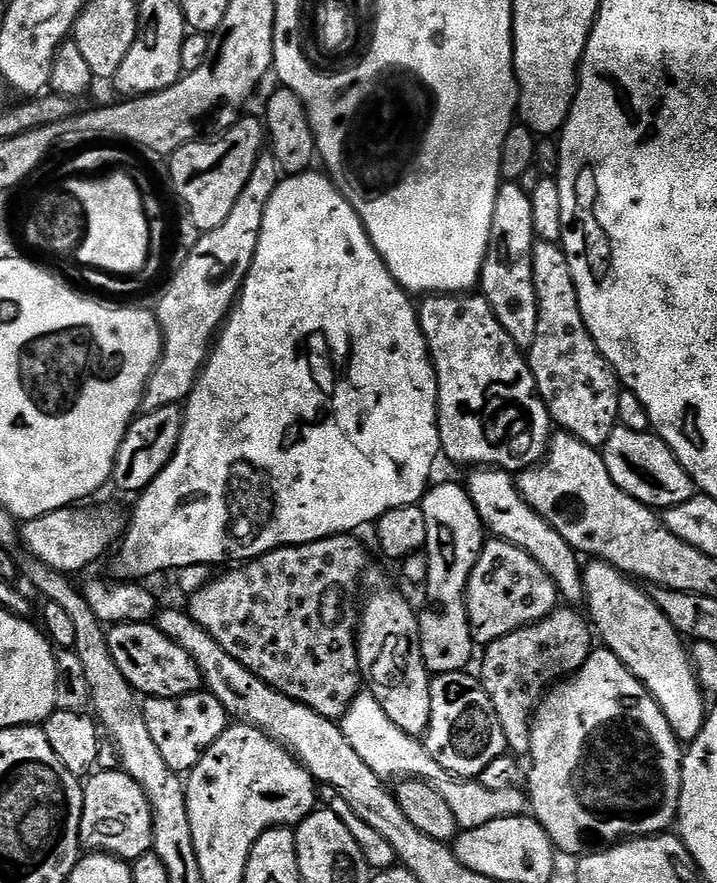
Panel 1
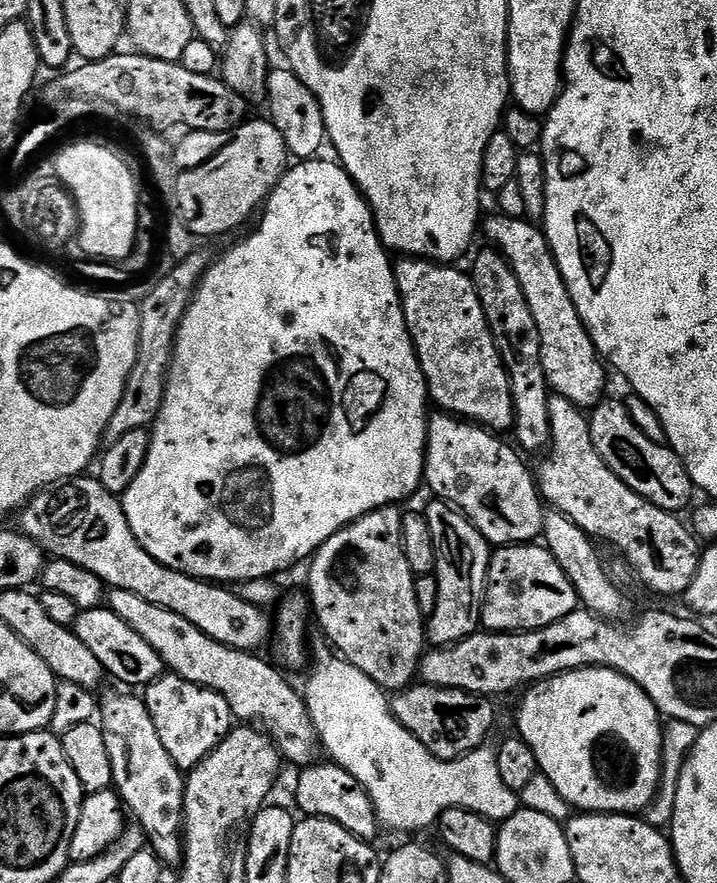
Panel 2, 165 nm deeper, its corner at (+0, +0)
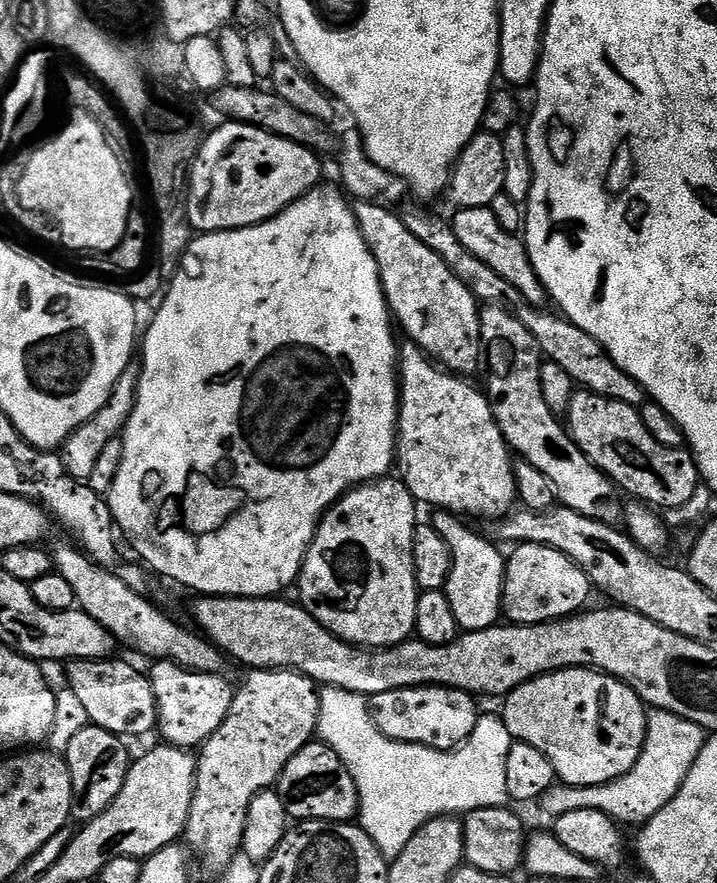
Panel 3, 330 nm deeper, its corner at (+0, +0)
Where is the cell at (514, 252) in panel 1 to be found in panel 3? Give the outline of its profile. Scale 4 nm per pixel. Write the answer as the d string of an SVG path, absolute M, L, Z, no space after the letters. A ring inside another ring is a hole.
M484 306L480 309L480 342L486 372L488 368L488 404L509 449L550 478L563 507L603 524L619 525L625 510L625 505L620 504L621 493L573 442L567 427L556 421L559 420L557 413L546 406L546 394L542 394L542 366L545 361L534 334L530 334L514 314L498 306Z

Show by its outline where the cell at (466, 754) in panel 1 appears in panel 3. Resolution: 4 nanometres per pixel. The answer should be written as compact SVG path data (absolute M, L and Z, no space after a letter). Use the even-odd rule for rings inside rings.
M429 686L427 688L386 690L386 694L371 697L370 711L378 730L382 734L386 734L386 738L407 744L425 744L427 748L450 752L454 748L459 748L461 744L465 744L470 738L478 719L475 703L477 704L477 701L470 692L463 692L457 688Z

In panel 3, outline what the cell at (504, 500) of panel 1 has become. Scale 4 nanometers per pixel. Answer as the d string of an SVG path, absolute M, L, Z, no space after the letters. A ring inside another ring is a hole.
M408 342L399 349L400 422L398 425L398 472L410 494L421 505L432 503L440 510L468 516L503 518L517 503L514 456L494 422L487 395L429 360L417 344Z

